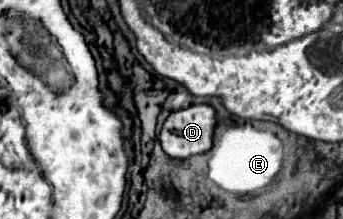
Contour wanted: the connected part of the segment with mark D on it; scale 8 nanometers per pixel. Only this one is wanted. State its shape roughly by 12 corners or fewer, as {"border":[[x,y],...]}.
{"border":[[217,110],[173,112],[159,134],[167,156],[185,160],[213,146]]}

